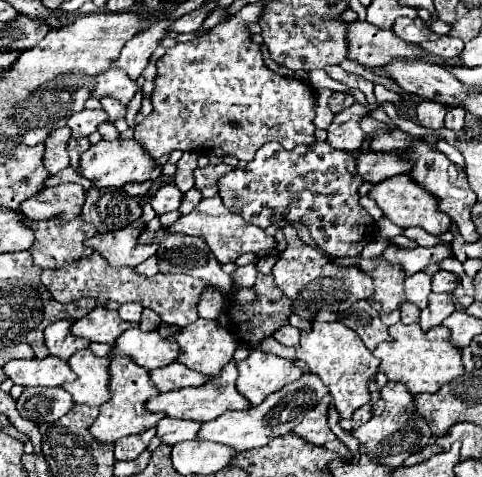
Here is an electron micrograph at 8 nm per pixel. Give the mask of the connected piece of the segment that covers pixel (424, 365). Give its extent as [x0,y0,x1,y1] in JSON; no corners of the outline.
[373,322,465,392]

